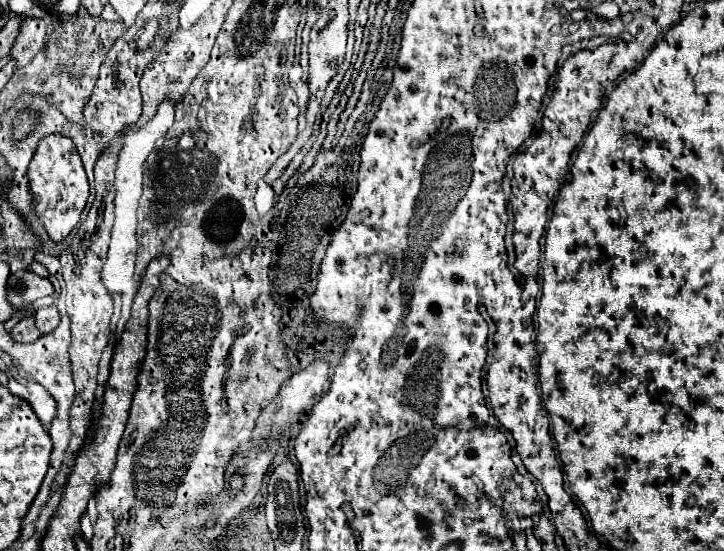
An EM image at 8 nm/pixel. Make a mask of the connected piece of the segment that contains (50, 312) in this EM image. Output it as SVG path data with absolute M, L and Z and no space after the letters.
M55 305L41 307L35 313L35 321L37 321L37 329L41 329L41 333L51 333L59 325L61 315L59 315L59 311L57 311Z

